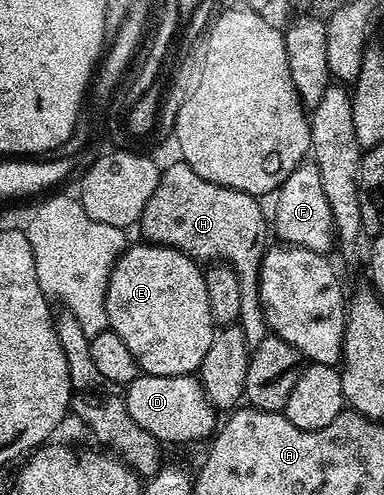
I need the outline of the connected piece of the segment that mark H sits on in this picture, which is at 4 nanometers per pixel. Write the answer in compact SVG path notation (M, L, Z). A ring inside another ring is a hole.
M183 162L165 167L160 181L146 202L138 221L138 229L149 244L177 248L197 262L223 262L236 271L242 290L242 306L238 327L246 334L249 349L256 348L270 329L260 301L260 264L270 247L270 222L262 214L257 197L249 192L227 188L210 182Z

